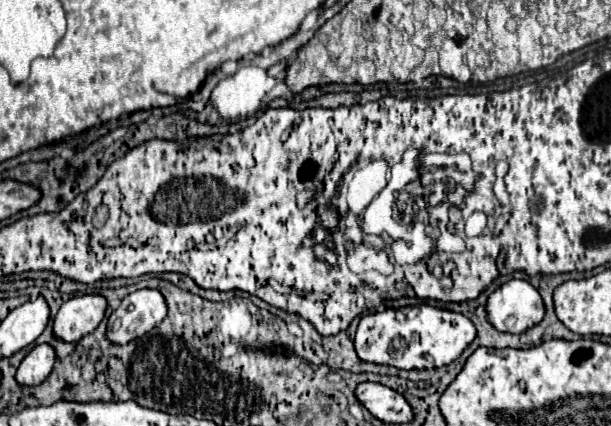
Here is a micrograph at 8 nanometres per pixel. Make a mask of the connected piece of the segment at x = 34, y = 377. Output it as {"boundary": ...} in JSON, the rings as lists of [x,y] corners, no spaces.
{"boundary":[[[38,344],[32,348],[32,352],[22,360],[16,380],[22,386],[38,386],[42,384],[48,374],[52,372],[56,362],[56,352],[50,344]]]}

